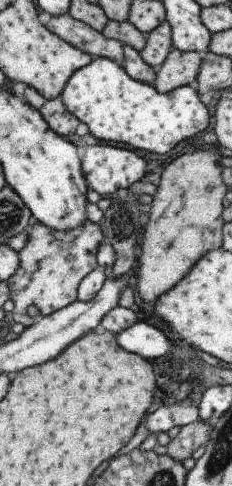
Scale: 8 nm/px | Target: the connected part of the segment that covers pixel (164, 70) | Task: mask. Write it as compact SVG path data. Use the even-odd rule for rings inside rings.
M172 48L165 62L158 67L153 86L157 92L168 93L183 85L195 85L203 54Z

